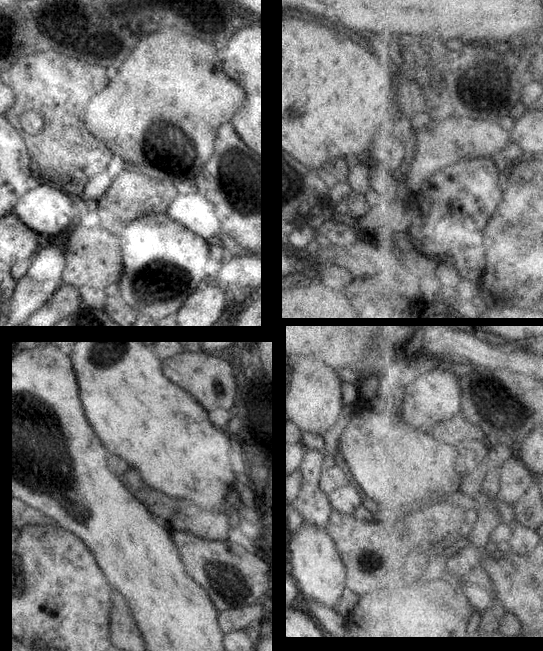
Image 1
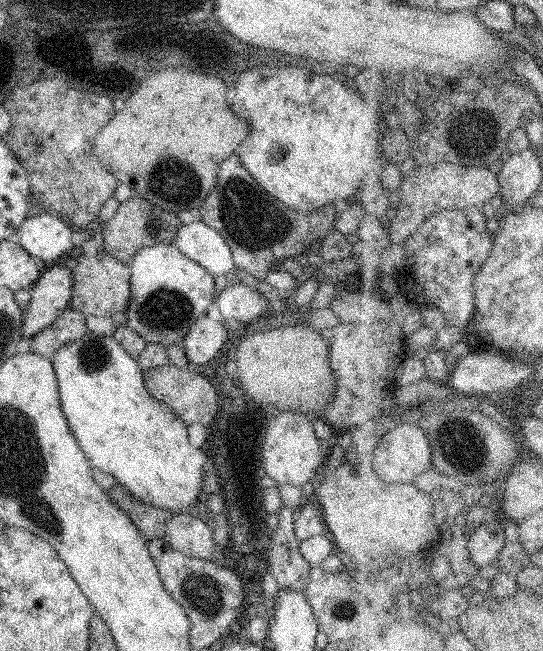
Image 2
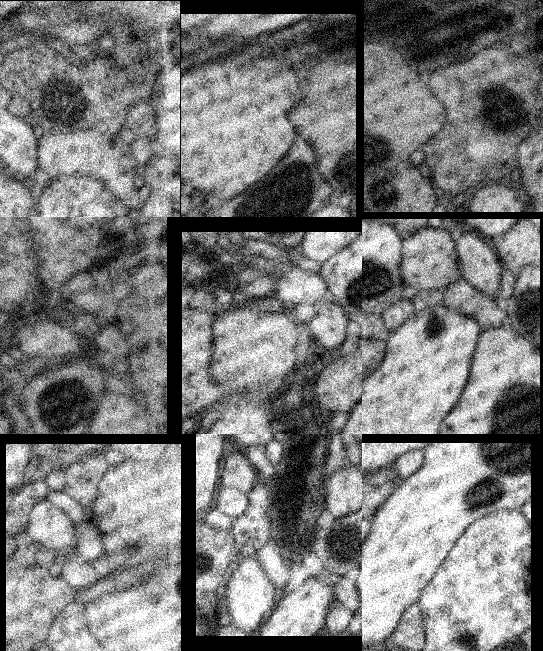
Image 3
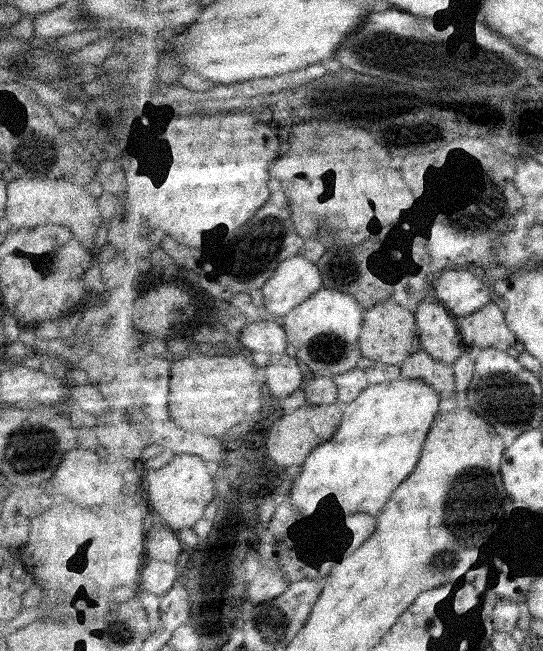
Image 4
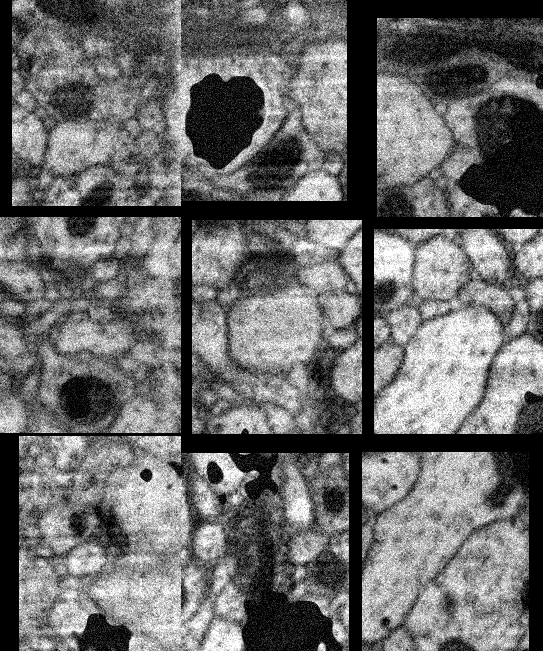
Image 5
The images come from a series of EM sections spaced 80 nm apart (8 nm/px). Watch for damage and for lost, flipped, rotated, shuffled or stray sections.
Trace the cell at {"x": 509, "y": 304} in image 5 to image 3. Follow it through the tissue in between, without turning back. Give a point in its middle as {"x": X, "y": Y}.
{"x": 490, "y": 314}

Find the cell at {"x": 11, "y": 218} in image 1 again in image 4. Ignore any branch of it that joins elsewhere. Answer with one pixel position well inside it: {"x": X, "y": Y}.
{"x": 487, "y": 328}

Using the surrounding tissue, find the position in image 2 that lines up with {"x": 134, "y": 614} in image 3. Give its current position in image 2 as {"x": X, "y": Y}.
{"x": 399, "y": 640}

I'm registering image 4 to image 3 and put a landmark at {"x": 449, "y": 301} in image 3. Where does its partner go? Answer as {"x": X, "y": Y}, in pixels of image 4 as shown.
{"x": 408, "y": 376}

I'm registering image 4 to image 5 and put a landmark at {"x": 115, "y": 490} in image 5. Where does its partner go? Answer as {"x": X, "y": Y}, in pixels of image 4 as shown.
{"x": 37, "y": 536}

